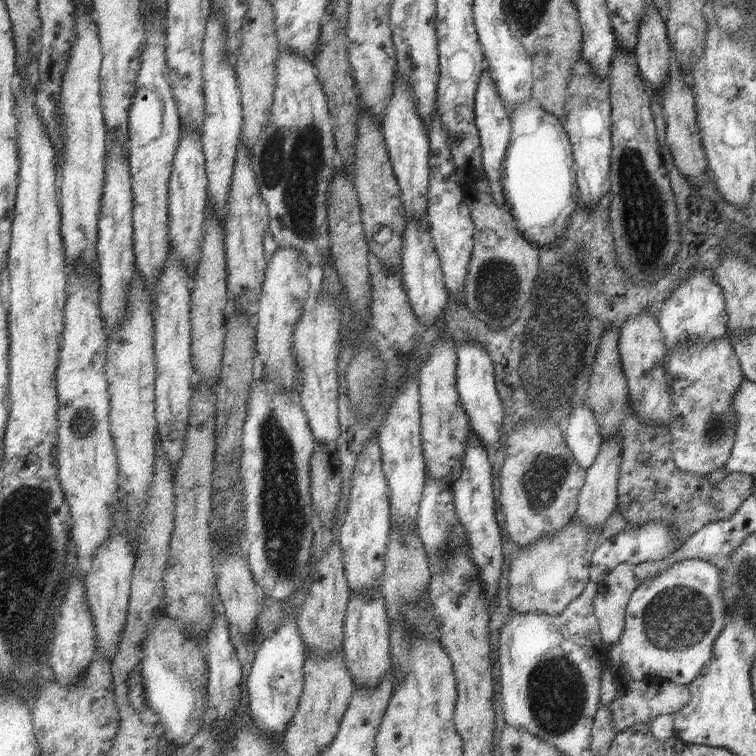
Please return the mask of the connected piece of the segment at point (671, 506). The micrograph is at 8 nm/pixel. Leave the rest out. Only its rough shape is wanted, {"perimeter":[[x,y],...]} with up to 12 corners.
{"perimeter":[[617,329],[582,402],[621,444],[617,510],[686,541],[726,521],[754,477],[711,485],[676,467],[669,431],[628,402]]}

